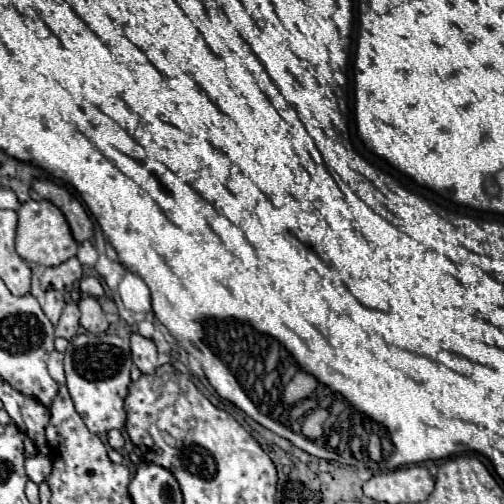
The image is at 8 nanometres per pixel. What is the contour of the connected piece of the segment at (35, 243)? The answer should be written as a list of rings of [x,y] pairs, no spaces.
[[[28,199],[18,209],[18,233],[16,233],[16,253],[28,261],[38,263],[44,267],[56,267],[62,261],[76,255],[78,243],[74,241],[70,227],[58,207],[54,207],[50,201],[34,201]]]

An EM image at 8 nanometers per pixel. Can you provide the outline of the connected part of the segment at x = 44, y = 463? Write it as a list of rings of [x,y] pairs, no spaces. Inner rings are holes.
[[[36,455],[32,459],[26,461],[26,473],[28,477],[40,485],[42,481],[48,479],[48,475],[52,473],[52,459],[48,455]]]

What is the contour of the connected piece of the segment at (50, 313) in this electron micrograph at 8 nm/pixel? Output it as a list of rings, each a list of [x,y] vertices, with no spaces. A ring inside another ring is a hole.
[[[46,291],[46,295],[44,295],[44,303],[42,303],[42,311],[46,313],[46,317],[56,325],[58,323],[58,317],[60,317],[60,313],[62,313],[62,309],[64,309],[64,297],[62,297],[62,293],[60,291]]]

